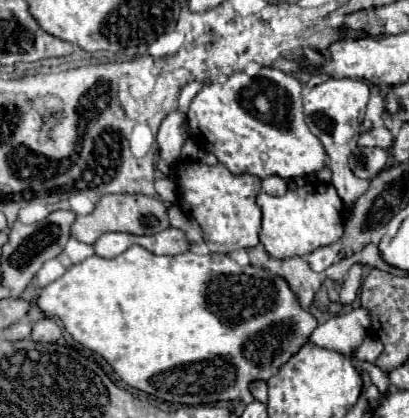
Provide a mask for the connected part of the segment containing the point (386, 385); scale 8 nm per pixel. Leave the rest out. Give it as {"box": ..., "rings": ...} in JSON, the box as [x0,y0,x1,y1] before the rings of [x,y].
{"box":[357,363,391,397],"rings":[[[357,363],[359,365],[359,369],[365,369],[365,371],[369,371],[369,375],[371,375],[371,381],[373,381],[373,385],[381,391],[381,395],[385,397],[387,393],[389,393],[389,389],[391,389],[391,383],[389,383],[389,375],[387,373],[383,373],[377,365],[373,365],[373,363]]]}

